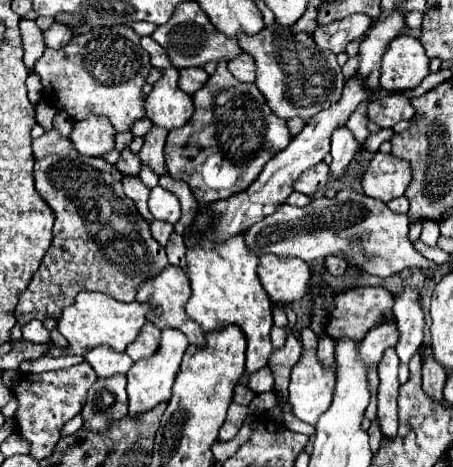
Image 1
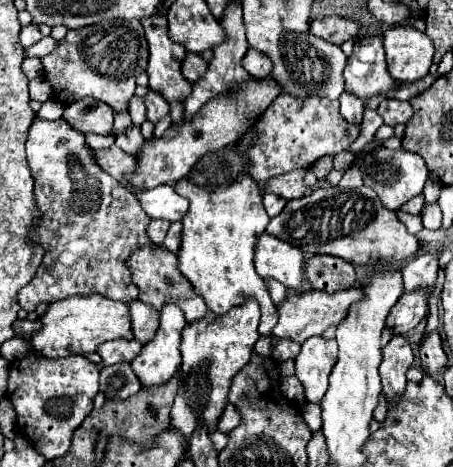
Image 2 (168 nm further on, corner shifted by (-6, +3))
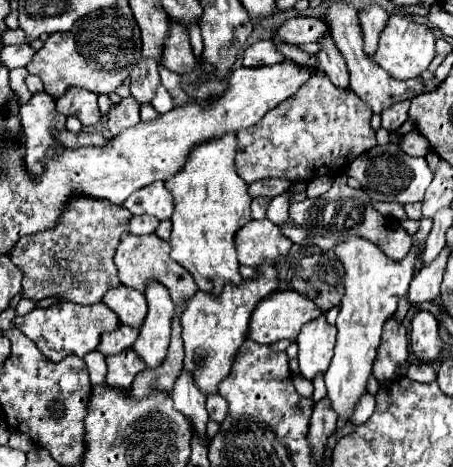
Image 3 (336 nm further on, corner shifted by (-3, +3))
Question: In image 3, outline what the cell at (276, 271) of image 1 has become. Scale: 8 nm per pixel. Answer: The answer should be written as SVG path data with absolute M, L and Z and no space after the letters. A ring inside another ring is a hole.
M250 220L234 236L238 262L256 268L264 260L272 264L284 260L292 248L292 240L280 232L282 230L268 220Z

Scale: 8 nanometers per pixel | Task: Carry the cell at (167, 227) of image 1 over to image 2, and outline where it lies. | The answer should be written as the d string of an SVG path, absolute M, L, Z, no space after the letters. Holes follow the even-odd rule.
M151 220L149 228L147 228L147 236L149 236L155 244L161 244L163 238L167 236L169 226L171 226L171 222L167 222L167 220Z

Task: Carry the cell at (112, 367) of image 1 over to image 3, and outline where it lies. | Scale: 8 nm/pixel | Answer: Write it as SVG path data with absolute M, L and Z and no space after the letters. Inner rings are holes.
M120 324L116 330L106 332L106 334L100 338L98 350L100 350L104 356L112 356L112 354L118 354L118 352L122 352L122 350L132 348L132 342L136 342L136 338L138 338L138 328Z

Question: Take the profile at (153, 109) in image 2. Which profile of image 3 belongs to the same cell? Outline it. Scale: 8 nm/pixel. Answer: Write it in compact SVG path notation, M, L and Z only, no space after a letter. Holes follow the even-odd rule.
M142 58L130 74L130 94L138 100L138 102L150 102L154 96L156 86L160 84L160 76L158 76L158 64L152 58Z

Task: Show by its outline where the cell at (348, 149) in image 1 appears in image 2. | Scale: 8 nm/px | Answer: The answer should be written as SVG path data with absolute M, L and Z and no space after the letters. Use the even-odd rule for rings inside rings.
M343 92L339 96L339 102L341 102L341 116L347 120L347 124L349 126L359 126L361 118L363 118L365 104L359 102L359 98L355 98L353 94L347 94L347 92Z

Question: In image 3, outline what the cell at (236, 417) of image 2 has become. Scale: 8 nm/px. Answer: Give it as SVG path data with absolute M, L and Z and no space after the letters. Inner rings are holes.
M220 394L206 396L206 410L214 422L222 422L228 414L228 402Z

